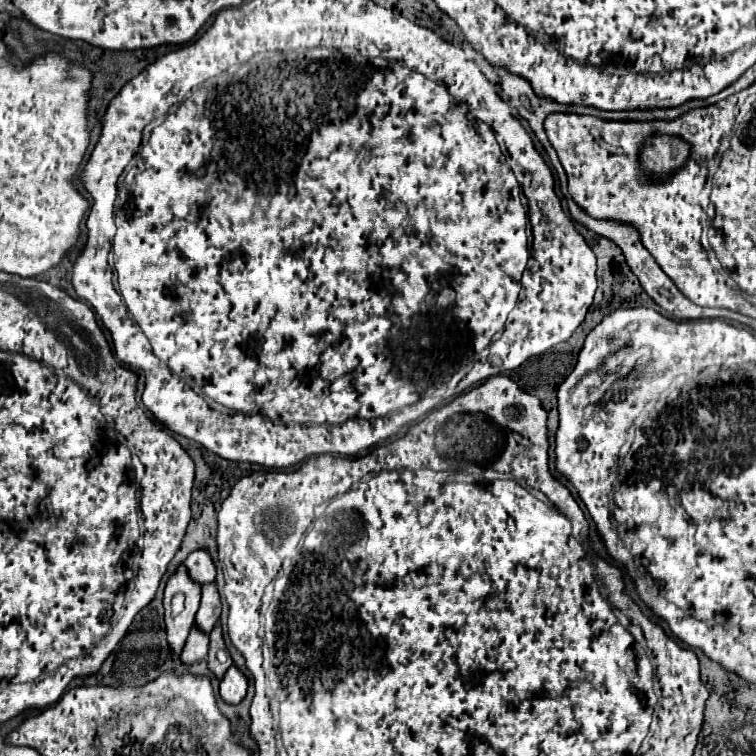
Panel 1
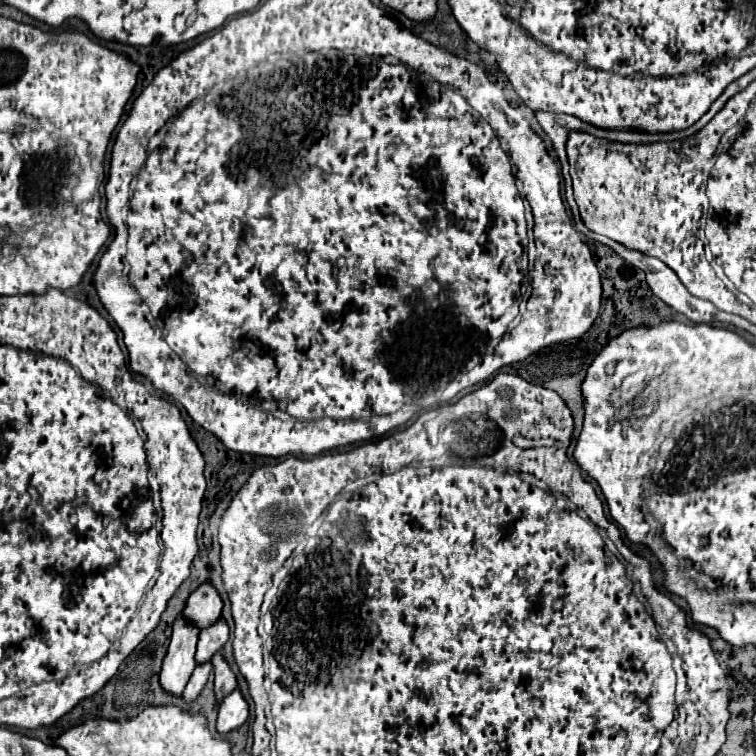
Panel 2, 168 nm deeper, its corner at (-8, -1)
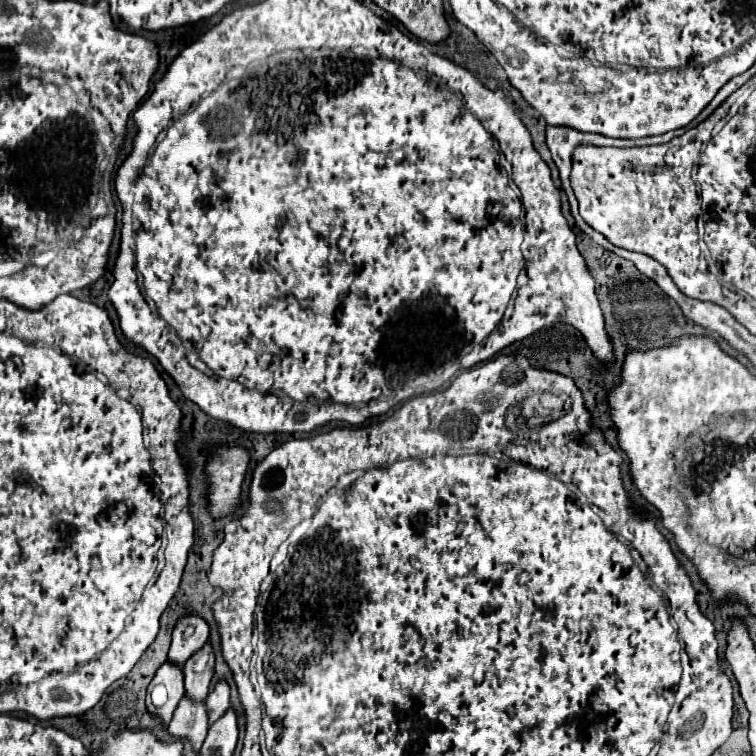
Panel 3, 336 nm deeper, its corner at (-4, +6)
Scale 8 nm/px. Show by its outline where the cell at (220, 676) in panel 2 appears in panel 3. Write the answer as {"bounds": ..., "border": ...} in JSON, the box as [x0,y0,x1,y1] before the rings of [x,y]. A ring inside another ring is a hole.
{"bounds":[205,681,229,725],"border":[[[225,681],[217,683],[213,693],[207,695],[205,705],[207,705],[207,713],[209,713],[209,725],[211,725],[219,717],[223,717],[225,711],[229,709],[229,685]]]}

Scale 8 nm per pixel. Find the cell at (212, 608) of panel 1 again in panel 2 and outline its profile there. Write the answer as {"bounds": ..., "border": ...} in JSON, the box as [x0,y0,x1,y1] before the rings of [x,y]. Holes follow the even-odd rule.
{"bounds":[195,618,229,662],"border":[[[219,618],[219,622],[215,622],[215,626],[207,626],[207,630],[201,630],[195,660],[209,662],[211,656],[223,648],[227,638],[229,638],[229,626],[227,626],[225,618]]]}

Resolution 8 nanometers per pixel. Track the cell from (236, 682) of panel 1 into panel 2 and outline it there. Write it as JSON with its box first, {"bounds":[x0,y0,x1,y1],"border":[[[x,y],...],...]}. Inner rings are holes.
{"bounds":[217,690,249,734],"border":[[[233,690],[227,698],[223,698],[221,708],[219,708],[219,718],[217,718],[217,730],[221,734],[229,734],[231,730],[239,728],[249,716],[249,704],[243,698],[241,690]]]}

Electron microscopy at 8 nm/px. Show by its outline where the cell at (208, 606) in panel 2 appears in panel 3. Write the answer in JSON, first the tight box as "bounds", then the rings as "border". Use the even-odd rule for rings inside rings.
{"bounds":[169,617,209,667],"border":[[[185,617],[177,623],[173,631],[173,641],[169,649],[169,661],[183,667],[191,655],[195,655],[209,639],[209,625],[197,617]]]}

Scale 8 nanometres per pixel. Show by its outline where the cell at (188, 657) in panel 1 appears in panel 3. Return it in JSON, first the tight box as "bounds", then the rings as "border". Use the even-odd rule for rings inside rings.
{"bounds":[167,697,207,751],"border":[[[187,697],[181,699],[179,707],[175,709],[173,721],[169,723],[167,731],[175,739],[189,739],[193,751],[199,751],[203,739],[207,737],[207,711],[203,701],[189,701]]]}

